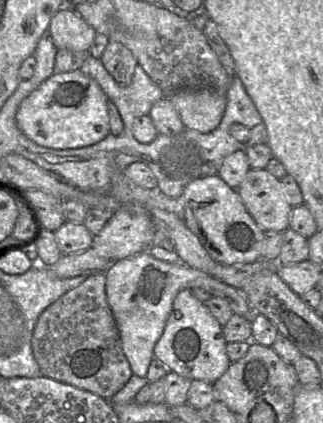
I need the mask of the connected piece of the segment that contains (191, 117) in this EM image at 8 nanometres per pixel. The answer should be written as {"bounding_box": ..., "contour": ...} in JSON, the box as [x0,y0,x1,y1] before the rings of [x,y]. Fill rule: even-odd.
{"bounding_box":[169,89,226,133],"contour":[[[181,89],[169,96],[185,128],[209,133],[217,128],[226,109],[226,94],[210,89]]]}

